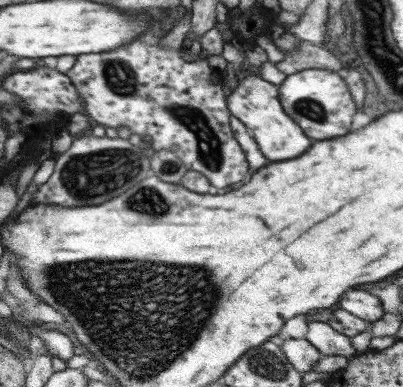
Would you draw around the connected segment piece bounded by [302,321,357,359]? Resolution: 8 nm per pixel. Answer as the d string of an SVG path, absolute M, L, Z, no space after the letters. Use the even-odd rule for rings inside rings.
M307 321L302 339L324 356L344 356L348 359L357 354L350 344L350 338L332 330L327 322Z

